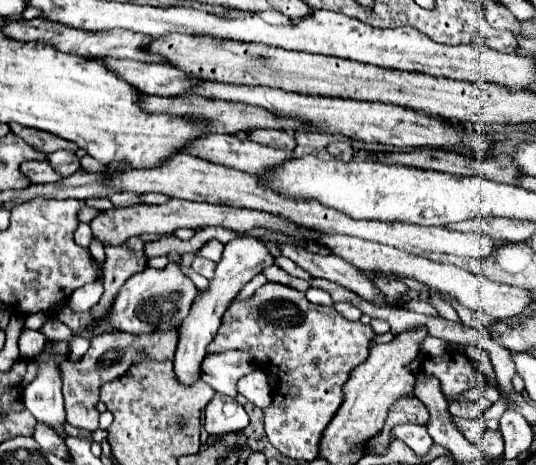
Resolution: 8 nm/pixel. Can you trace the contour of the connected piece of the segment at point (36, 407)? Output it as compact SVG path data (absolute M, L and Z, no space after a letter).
M70 339L58 341L52 345L50 357L44 357L44 351L36 357L40 361L40 371L36 379L24 389L24 405L28 411L40 421L50 425L62 439L66 439L66 411L64 411L64 399L62 399L62 383L60 383L60 371L58 361L62 355L70 353Z

